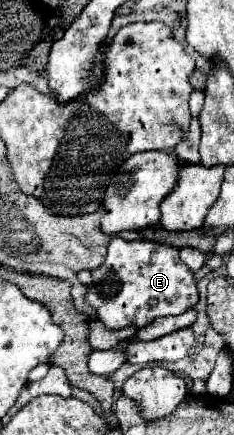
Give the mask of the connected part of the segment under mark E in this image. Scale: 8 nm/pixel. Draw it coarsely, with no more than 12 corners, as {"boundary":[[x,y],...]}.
{"boundary":[[110,239],[86,301],[144,327],[198,301],[178,249]]}

